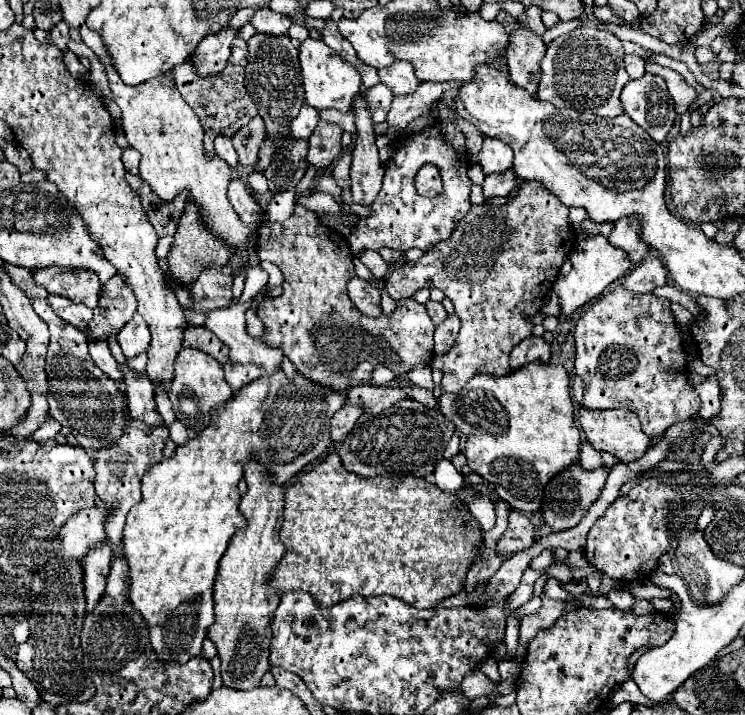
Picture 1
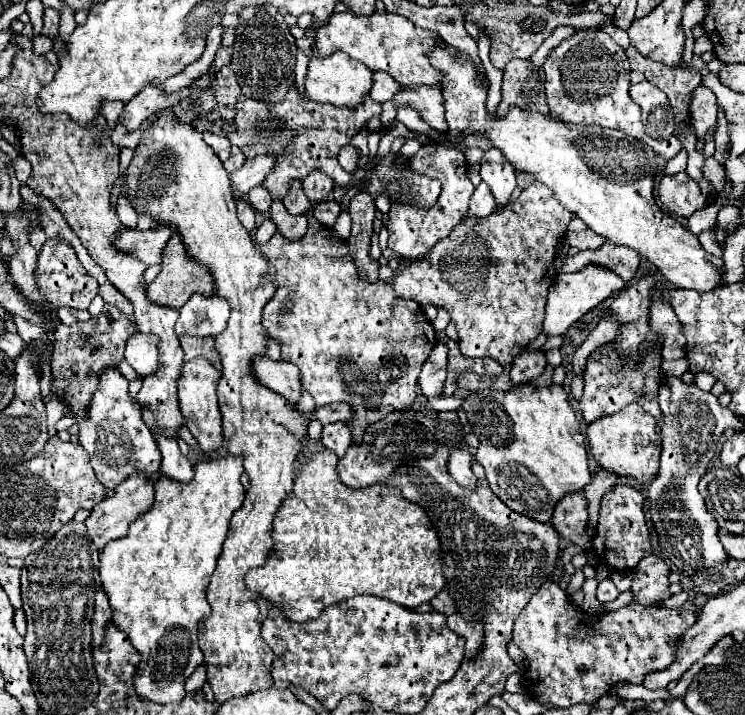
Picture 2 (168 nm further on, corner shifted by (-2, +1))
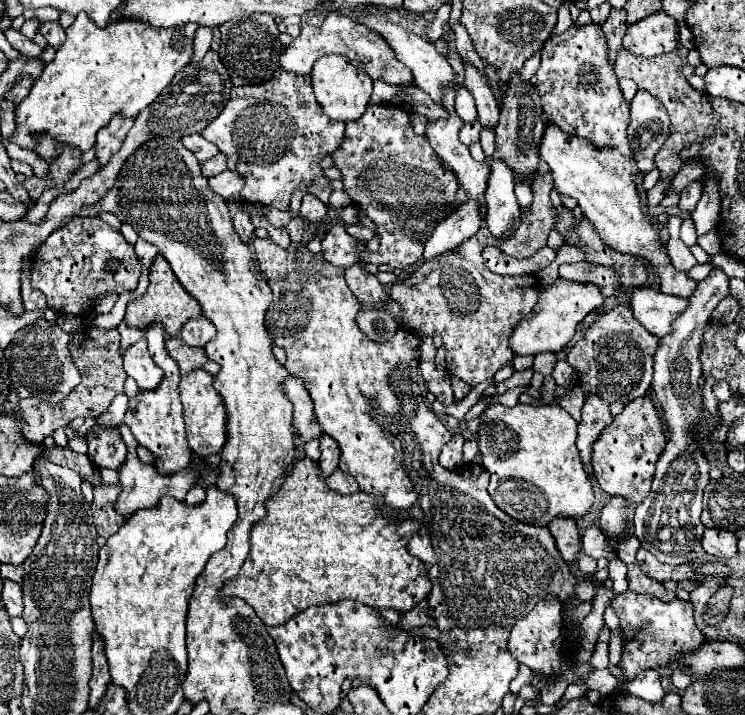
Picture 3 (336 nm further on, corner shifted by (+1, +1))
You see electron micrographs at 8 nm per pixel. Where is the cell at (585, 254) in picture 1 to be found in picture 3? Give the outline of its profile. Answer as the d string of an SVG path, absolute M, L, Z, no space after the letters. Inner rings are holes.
M557 279L551 285L541 285L537 305L513 329L509 347L513 349L515 355L539 355L545 351L559 353L573 339L575 329L585 319L585 315L591 313L593 309L597 309L599 305L603 305L603 301L605 299L603 299L603 295L599 295L599 289L591 287L591 285L567 283L563 279Z

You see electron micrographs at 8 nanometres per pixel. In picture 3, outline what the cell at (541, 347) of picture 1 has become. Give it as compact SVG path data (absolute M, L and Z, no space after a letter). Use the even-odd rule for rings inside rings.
M525 369L525 371L515 371L507 381L503 383L497 383L497 393L505 393L507 389L513 389L513 387L527 387L531 383L531 377L533 377L533 369Z

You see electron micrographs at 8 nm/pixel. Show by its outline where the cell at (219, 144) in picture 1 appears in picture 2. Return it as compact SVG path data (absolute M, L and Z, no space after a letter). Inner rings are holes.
M204 135L204 141L216 151L216 155L220 155L222 161L226 161L230 157L230 141L226 137L216 137L216 135Z

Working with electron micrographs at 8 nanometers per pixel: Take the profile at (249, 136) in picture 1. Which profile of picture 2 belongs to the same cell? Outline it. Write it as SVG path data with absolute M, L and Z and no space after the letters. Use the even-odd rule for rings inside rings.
M232 147L232 155L228 161L224 161L224 167L228 173L232 173L232 171L238 171L244 165L244 161L246 161L246 155L238 147Z

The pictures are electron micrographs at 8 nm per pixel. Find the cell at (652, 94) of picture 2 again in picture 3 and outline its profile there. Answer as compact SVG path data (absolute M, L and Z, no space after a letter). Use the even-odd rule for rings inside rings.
M637 91L629 107L629 145L645 157L645 161L639 161L639 171L647 173L653 167L651 161L655 153L663 147L669 135L669 115L663 111L663 105L655 101L655 97L647 95L647 91Z

